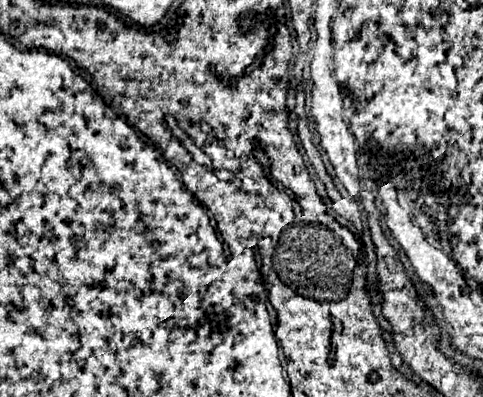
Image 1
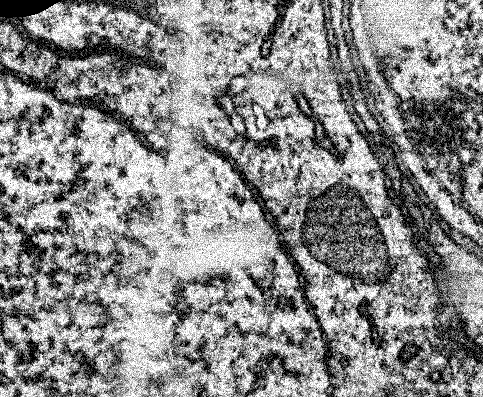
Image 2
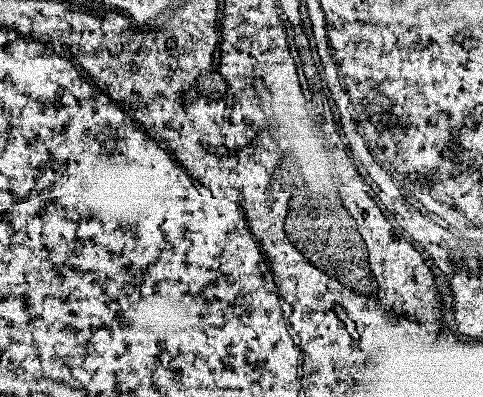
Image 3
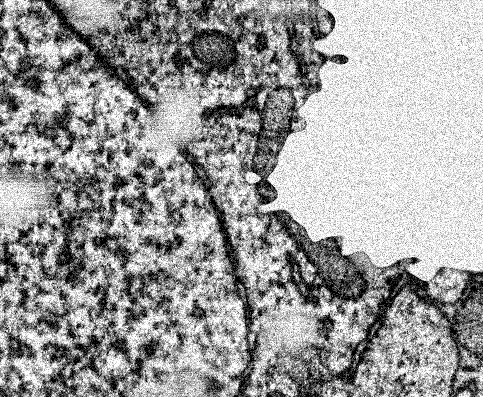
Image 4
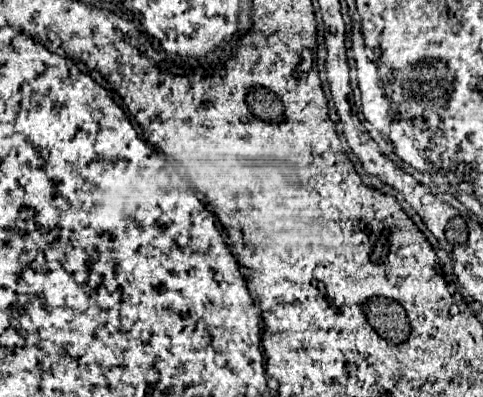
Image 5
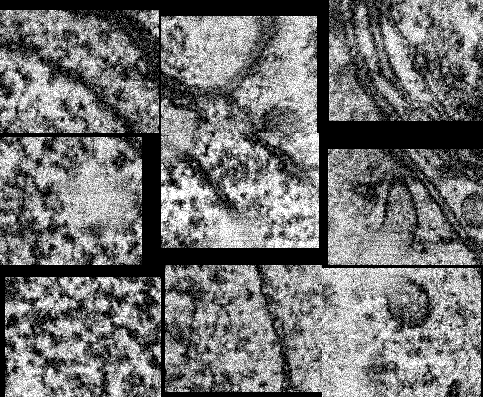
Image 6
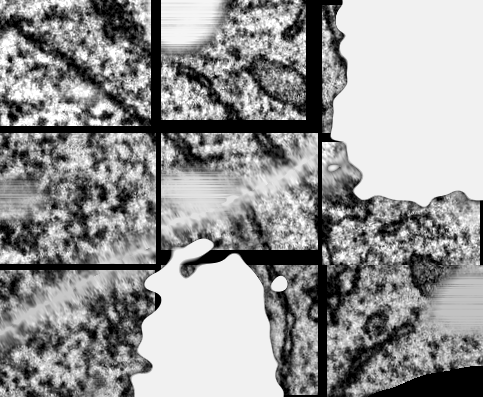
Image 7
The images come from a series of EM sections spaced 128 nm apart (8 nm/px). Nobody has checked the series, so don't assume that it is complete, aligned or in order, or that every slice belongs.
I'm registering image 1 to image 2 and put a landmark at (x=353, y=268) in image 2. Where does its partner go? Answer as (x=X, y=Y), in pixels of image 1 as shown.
(x=321, y=292)

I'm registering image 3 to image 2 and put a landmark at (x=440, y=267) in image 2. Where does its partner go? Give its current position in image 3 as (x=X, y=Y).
(x=415, y=266)

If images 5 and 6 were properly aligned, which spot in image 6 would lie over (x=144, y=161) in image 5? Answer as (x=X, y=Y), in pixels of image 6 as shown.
(x=136, y=166)

